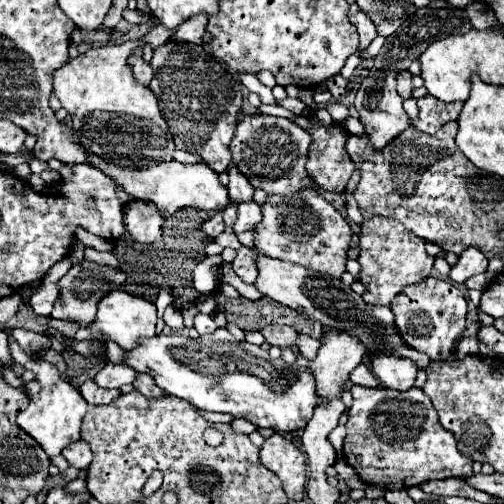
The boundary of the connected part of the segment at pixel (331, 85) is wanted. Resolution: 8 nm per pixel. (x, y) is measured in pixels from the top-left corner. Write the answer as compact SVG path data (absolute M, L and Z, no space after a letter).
M340 74L332 76L328 80L328 92L334 96L334 100L340 100L346 96L346 78L342 78Z

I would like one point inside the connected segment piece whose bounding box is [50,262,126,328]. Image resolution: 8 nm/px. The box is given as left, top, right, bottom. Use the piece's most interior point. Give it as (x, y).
(84, 286)

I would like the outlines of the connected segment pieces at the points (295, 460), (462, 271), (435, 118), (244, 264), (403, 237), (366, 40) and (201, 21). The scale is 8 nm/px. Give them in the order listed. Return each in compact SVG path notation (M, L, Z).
M274 434L260 446L260 464L274 472L284 486L290 500L304 498L306 456L284 436Z
M468 248L458 256L458 262L452 266L448 278L456 284L464 284L470 276L482 274L488 268L488 256L478 248Z
M428 94L424 98L418 98L418 110L418 120L412 120L412 126L426 134L436 134L446 122L458 118L462 102L444 104Z
M242 246L232 260L232 270L238 274L238 278L246 284L254 284L258 278L258 268L256 268L256 248L246 248Z
M372 216L360 224L360 282L366 288L366 294L362 294L364 302L376 304L376 306L390 306L392 298L400 294L400 290L408 284L420 282L430 276L434 258L426 254L424 240L412 234L404 228L402 222L396 222L394 218L380 218Z
M352 4L352 6L348 8L348 18L350 18L350 22L356 26L356 30L358 30L358 34L360 34L360 46L358 46L356 54L358 54L362 60L368 60L370 56L366 54L366 48L368 48L368 44L378 36L378 34L376 34L376 26L372 24L372 20L370 20L356 4Z
M196 14L196 18L188 18L188 22L178 26L178 32L176 32L174 40L202 44L202 34L206 30L206 24L208 24L208 16L206 14Z

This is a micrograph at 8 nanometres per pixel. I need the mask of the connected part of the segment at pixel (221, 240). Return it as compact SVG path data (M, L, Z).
M222 232L215 241L223 248L229 247L237 251L241 247L241 243L235 233Z

